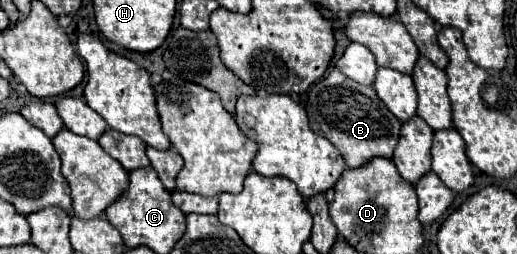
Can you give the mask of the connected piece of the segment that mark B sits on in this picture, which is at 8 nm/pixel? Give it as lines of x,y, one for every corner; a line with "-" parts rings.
337,68
329,70
319,82
309,88
305,110
311,130
331,140
343,154
343,160
349,168
359,168
373,156
393,156
401,122
387,110
387,106
377,98
371,86
353,82

